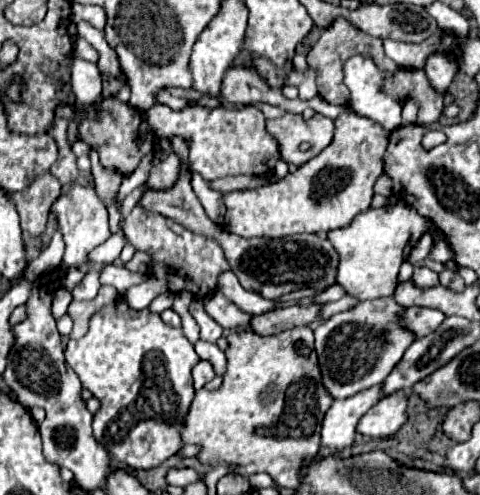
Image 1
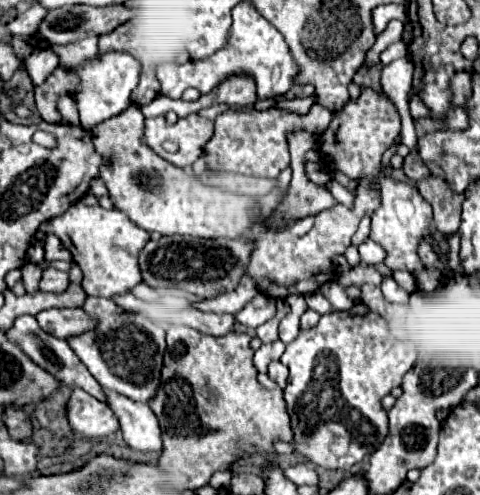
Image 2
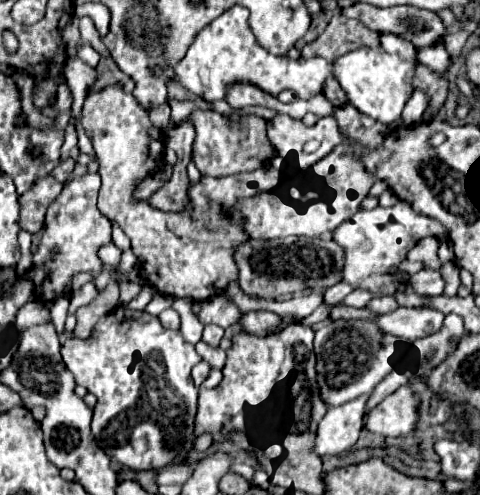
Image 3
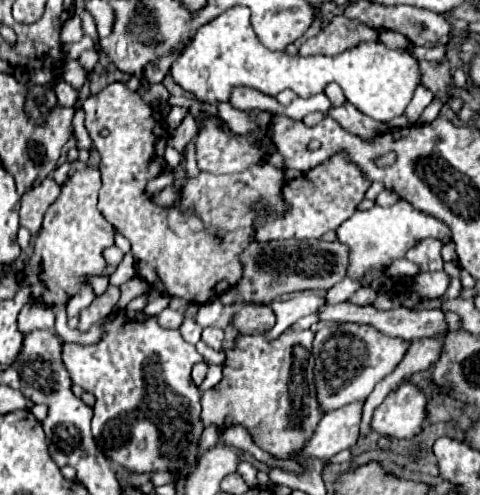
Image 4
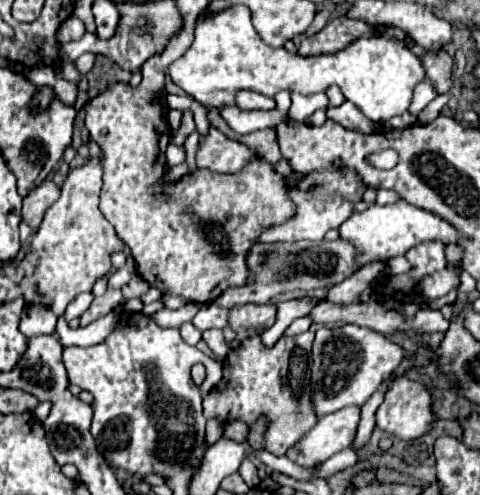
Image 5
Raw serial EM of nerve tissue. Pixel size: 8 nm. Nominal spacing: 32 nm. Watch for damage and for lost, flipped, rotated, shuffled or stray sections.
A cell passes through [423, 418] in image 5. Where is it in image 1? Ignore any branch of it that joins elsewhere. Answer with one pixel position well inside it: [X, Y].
[388, 416]

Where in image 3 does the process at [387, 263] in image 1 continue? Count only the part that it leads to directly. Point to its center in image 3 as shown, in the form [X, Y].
[374, 242]

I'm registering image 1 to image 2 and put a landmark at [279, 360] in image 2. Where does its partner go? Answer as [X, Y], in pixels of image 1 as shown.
[200, 360]

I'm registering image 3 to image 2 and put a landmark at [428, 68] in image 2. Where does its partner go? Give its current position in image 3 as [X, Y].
[51, 68]

